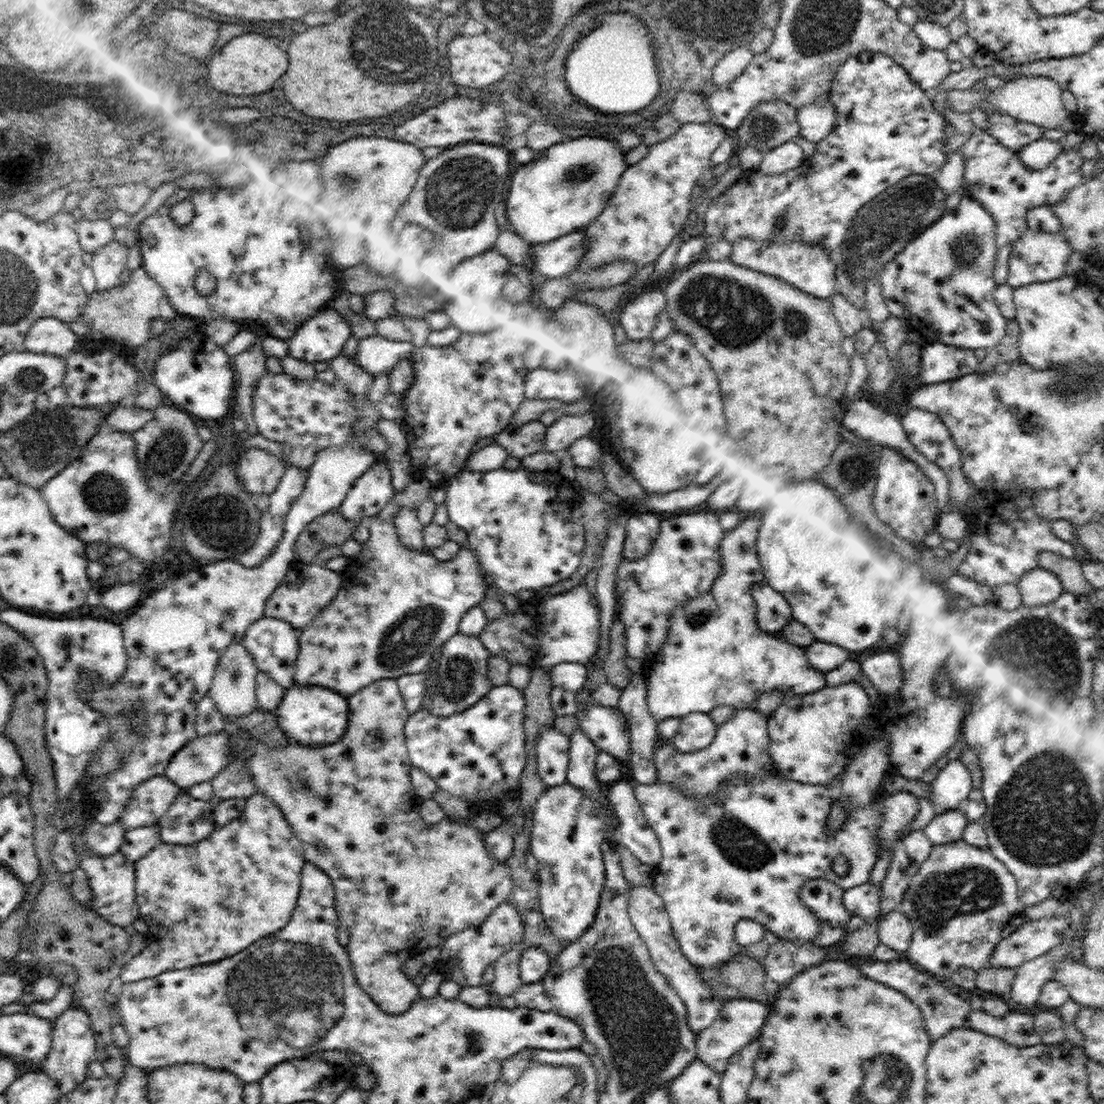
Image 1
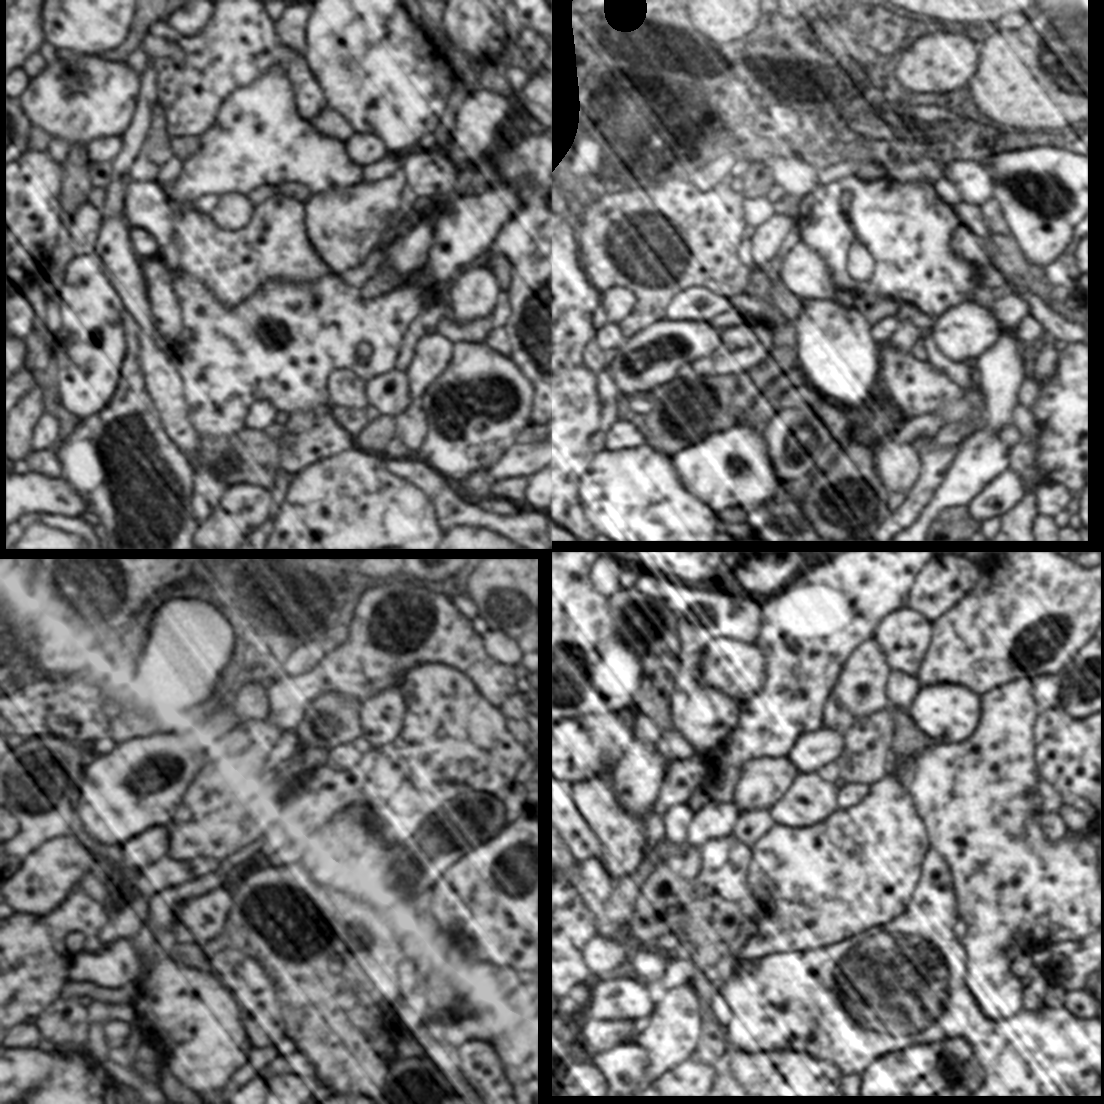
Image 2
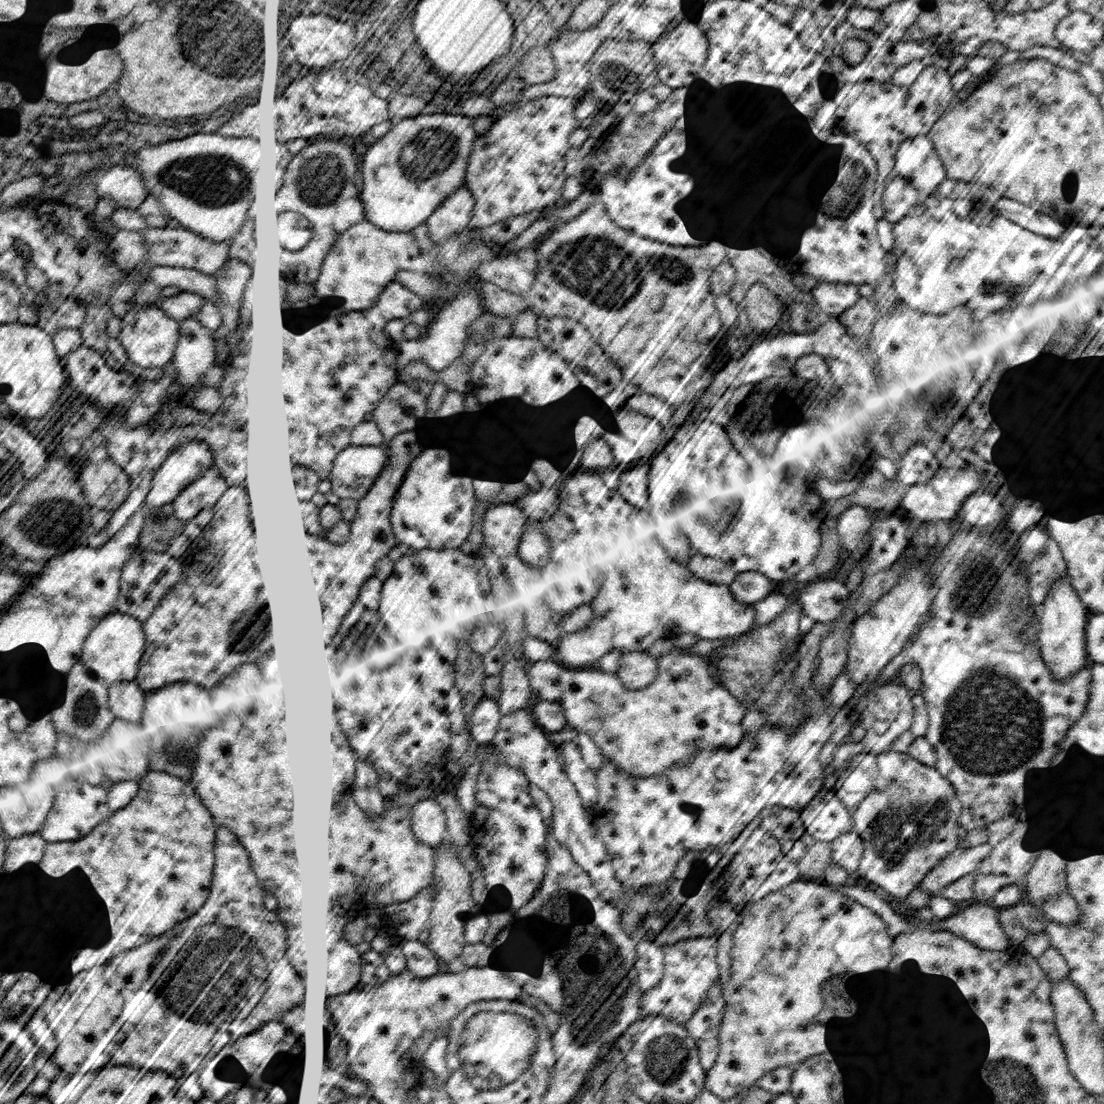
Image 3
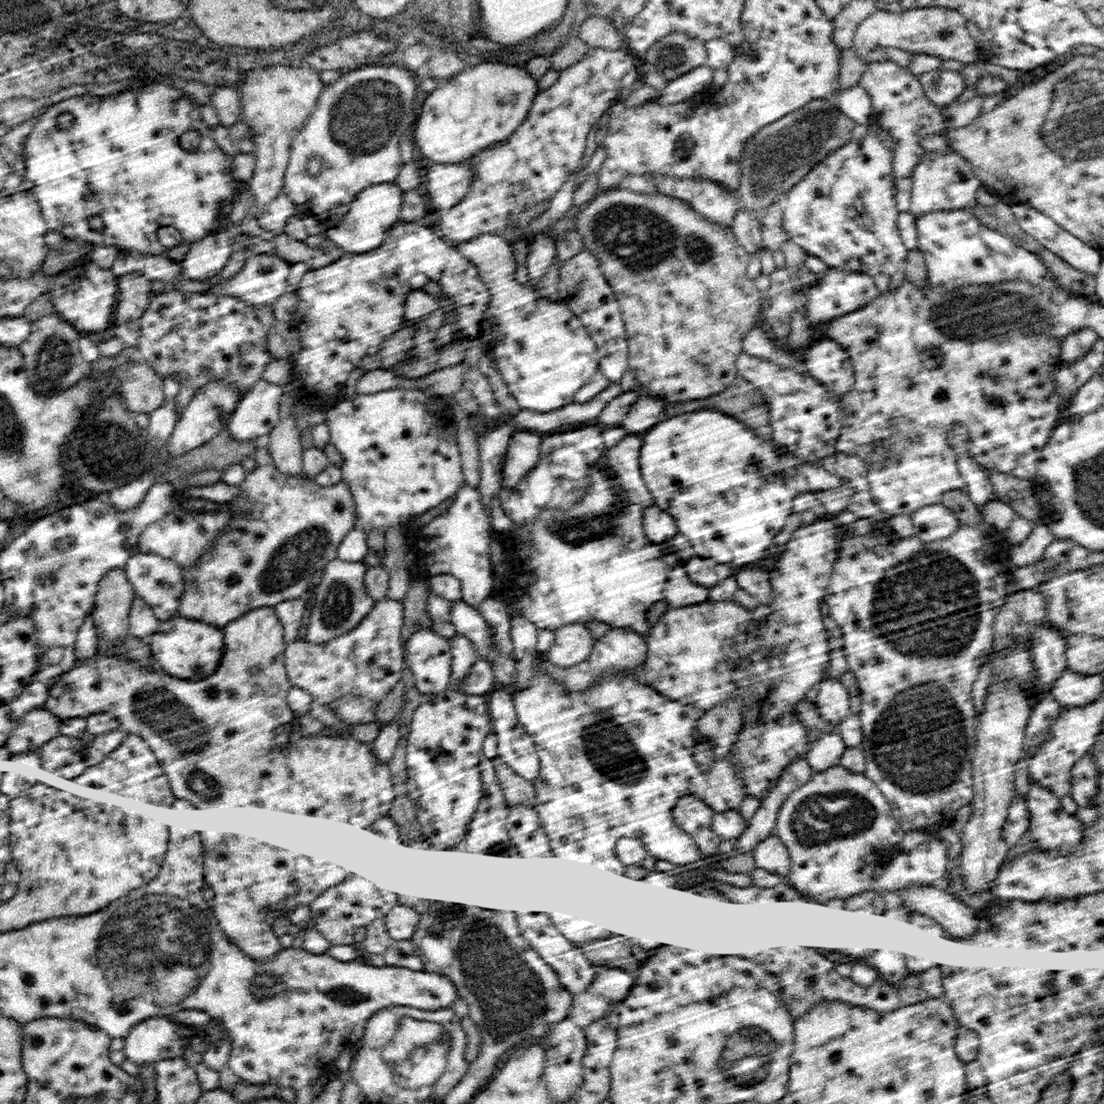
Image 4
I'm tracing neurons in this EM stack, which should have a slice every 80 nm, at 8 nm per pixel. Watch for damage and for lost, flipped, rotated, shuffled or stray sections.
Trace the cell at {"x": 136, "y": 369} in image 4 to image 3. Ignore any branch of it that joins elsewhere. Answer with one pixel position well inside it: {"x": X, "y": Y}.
{"x": 107, "y": 486}

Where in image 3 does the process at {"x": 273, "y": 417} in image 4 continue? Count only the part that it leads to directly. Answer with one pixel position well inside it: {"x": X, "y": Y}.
{"x": 203, "y": 493}

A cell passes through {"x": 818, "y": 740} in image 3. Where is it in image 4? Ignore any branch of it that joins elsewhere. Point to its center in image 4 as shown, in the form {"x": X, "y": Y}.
{"x": 613, "y": 762}

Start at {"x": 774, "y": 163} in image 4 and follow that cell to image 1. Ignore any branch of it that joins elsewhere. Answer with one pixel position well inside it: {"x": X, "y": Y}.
{"x": 887, "y": 225}

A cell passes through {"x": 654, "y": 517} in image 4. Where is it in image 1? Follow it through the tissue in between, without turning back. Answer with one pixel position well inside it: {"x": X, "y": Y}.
{"x": 773, "y": 613}

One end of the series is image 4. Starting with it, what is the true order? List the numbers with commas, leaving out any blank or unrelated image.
4, 1, 2, 3

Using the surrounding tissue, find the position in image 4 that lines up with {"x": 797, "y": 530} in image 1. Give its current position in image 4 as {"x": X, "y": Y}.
{"x": 677, "y": 452}

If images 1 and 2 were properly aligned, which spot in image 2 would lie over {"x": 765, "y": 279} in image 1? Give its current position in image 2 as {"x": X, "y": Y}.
{"x": 335, "y": 890}

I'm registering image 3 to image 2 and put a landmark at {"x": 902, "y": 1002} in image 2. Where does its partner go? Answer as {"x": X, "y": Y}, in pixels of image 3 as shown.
{"x": 225, "y": 990}

